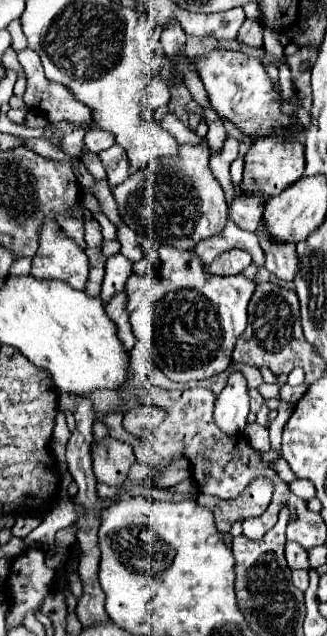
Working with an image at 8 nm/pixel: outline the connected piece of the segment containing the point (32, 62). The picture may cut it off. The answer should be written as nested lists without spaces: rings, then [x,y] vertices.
[[[20,51],[18,61],[28,75],[24,103],[28,103],[30,109],[34,109],[34,103],[40,103],[40,115],[44,115],[48,123],[68,121],[76,127],[92,127],[90,109],[76,101],[64,85],[52,83],[44,77],[40,57],[34,51]]]

